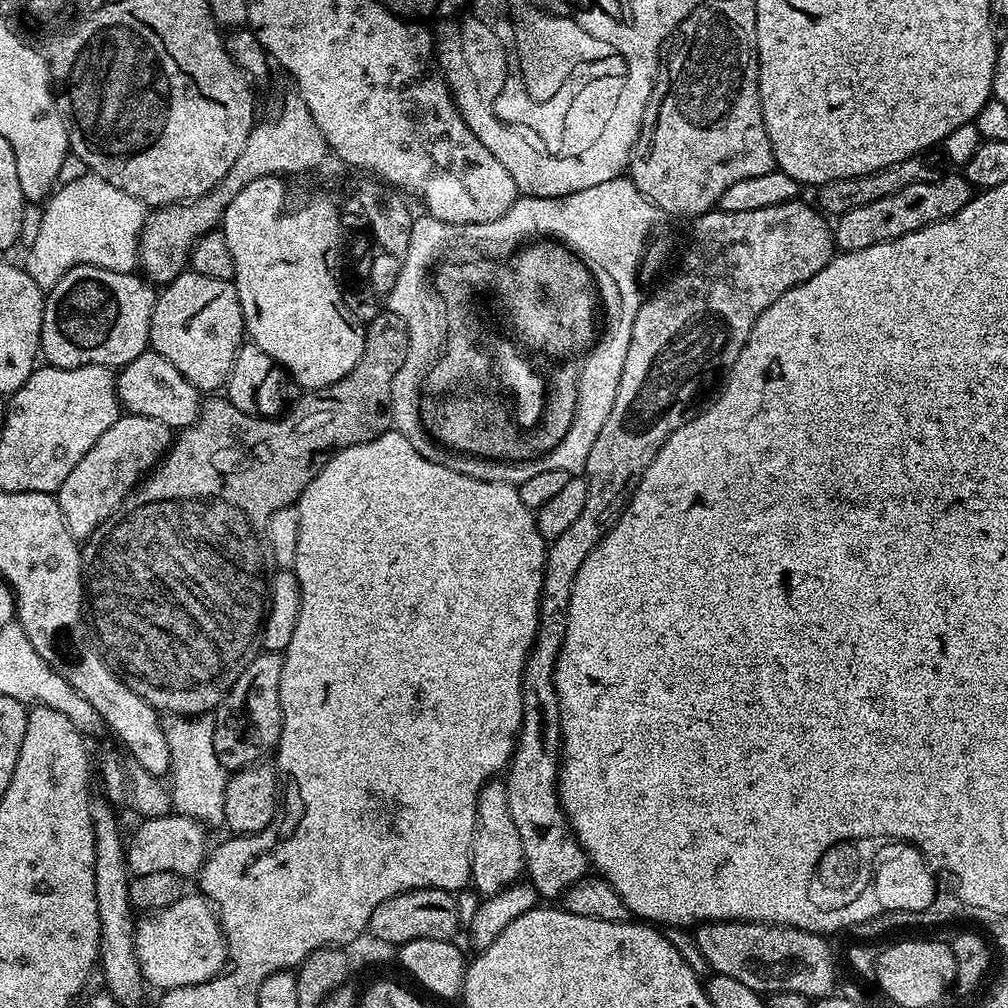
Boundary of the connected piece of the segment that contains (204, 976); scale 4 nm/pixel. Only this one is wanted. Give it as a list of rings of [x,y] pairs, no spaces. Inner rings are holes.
[[[185,894],[170,906],[149,911],[148,920],[135,921],[136,961],[140,963],[141,977],[147,983],[149,980],[156,990],[205,984],[221,975],[225,967],[225,937],[208,902],[201,895],[195,895]]]

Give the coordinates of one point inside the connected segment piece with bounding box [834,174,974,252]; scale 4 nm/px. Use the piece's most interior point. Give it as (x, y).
(892, 217)

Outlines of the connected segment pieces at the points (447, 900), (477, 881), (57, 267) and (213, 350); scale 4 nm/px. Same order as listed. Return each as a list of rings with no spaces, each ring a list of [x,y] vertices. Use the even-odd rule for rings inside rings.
[[[413,888],[410,892],[399,892],[394,898],[379,904],[366,925],[369,933],[391,946],[401,946],[415,939],[451,941],[456,936],[456,928],[460,927],[456,896],[441,888]]]
[[[491,778],[480,788],[476,799],[475,830],[472,835],[471,870],[475,889],[489,896],[513,883],[525,869],[522,842],[518,838],[518,826],[510,815],[507,783]]]
[[[87,174],[69,184],[60,184],[43,205],[38,238],[26,252],[30,278],[40,289],[47,290],[76,264],[132,272],[138,262],[138,239],[145,215],[146,205],[141,200],[110,186],[101,176]]]
[[[185,270],[163,285],[161,292],[152,306],[151,351],[166,358],[196,389],[208,394],[215,393],[215,388],[223,389],[246,336],[235,283]]]

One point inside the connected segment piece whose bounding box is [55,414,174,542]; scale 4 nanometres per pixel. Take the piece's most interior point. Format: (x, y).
(113, 467)

